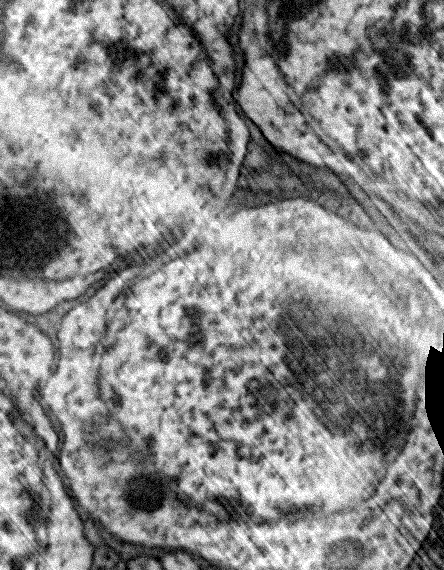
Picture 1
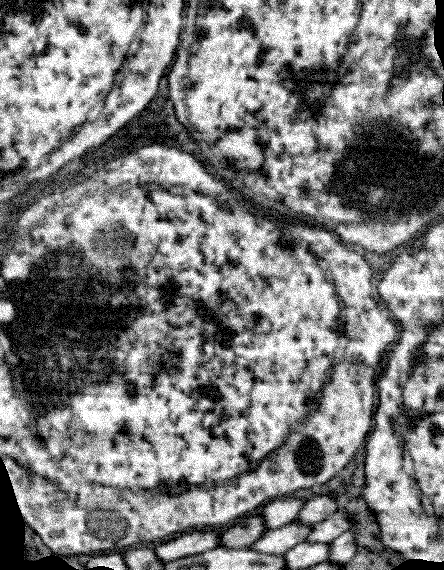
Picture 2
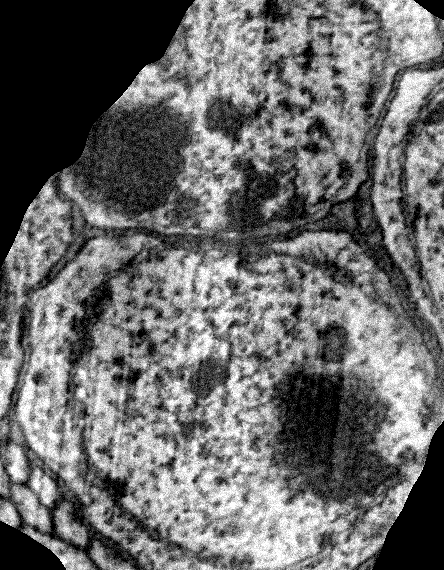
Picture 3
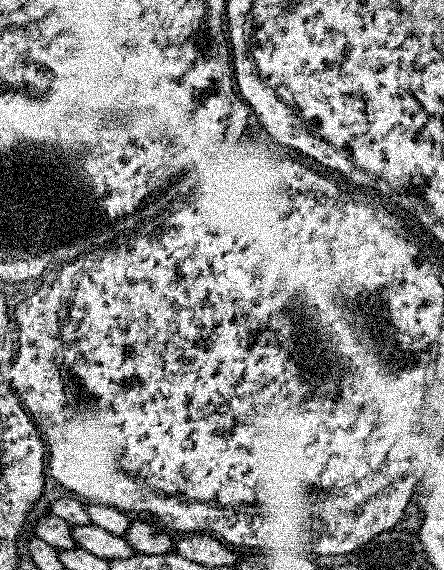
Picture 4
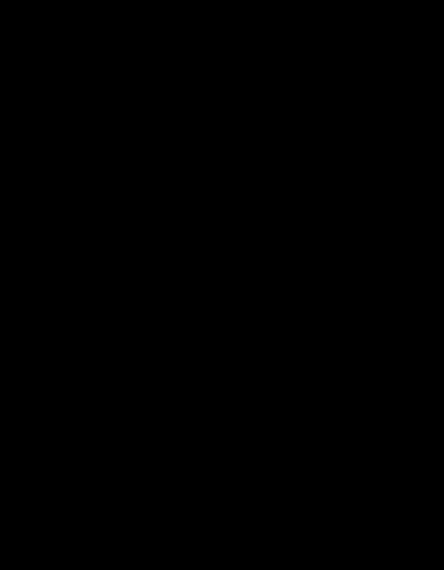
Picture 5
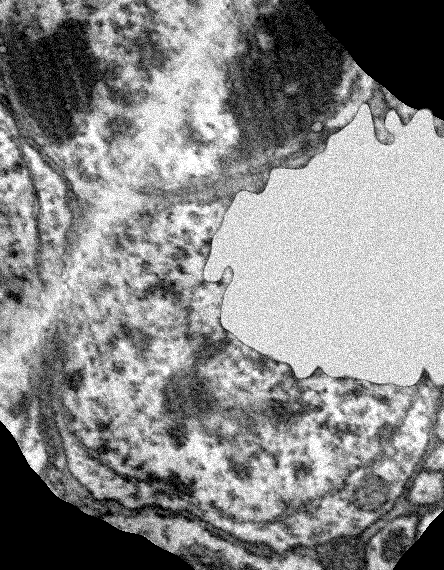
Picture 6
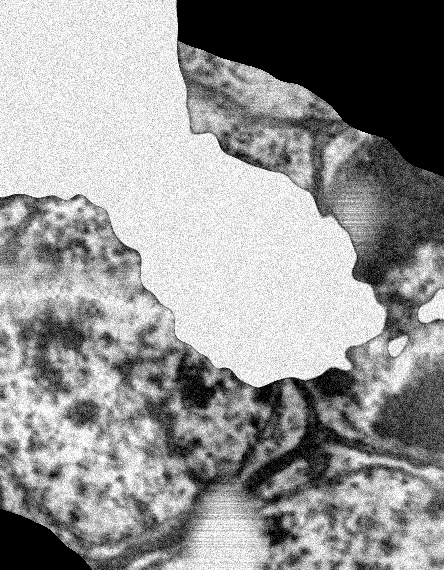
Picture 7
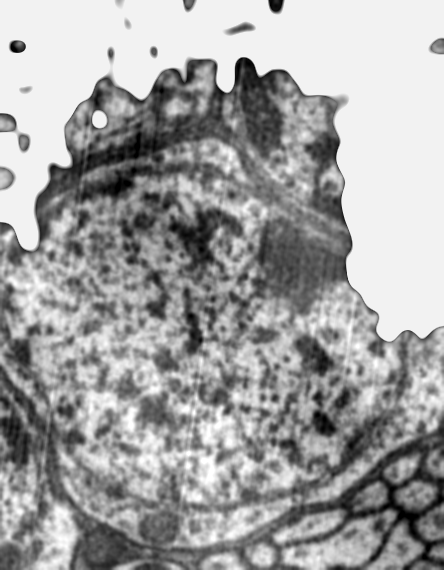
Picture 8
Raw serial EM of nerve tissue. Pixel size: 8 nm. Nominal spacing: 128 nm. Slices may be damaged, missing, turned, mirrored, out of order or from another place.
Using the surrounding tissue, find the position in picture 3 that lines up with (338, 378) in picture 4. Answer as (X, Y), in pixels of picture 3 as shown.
(300, 474)

